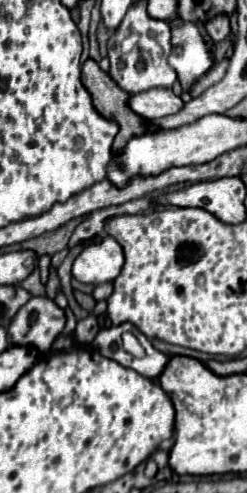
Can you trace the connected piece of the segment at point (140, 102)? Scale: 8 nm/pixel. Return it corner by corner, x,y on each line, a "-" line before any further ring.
152,88
146,92
130,94
128,106
140,118
154,120
168,114
176,114
182,108
182,100
168,88

